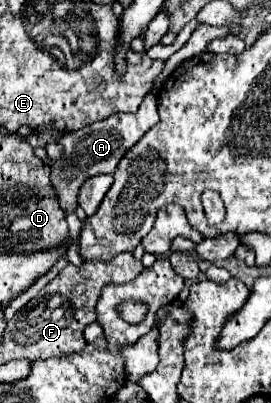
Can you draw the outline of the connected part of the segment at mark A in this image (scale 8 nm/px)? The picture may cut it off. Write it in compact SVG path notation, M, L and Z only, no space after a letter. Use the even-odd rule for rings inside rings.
M148 93L140 105L140 109L136 113L124 115L112 115L104 121L92 123L76 133L68 133L64 137L58 139L58 145L62 145L62 155L58 159L52 161L50 169L50 183L54 185L56 197L62 205L62 209L66 213L74 213L78 207L78 191L84 185L86 179L94 177L94 175L102 175L102 173L114 173L118 161L126 155L126 151L140 141L140 137L152 129L158 123L158 109L156 109L156 93Z

